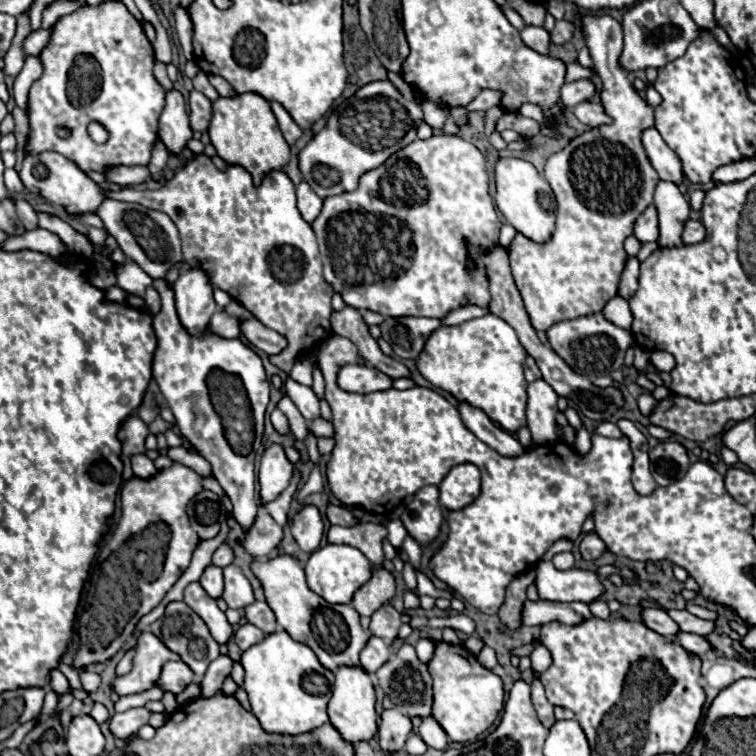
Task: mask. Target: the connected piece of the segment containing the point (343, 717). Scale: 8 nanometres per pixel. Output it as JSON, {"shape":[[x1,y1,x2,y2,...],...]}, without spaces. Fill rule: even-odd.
{"shape":[[339,666,335,672,333,696,329,700,329,720,345,740,353,744,371,740,378,732,379,716,375,710,376,694,369,674,361,666]]}

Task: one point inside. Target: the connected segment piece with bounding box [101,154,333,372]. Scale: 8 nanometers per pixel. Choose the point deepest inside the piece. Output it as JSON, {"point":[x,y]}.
{"point":[261,251]}

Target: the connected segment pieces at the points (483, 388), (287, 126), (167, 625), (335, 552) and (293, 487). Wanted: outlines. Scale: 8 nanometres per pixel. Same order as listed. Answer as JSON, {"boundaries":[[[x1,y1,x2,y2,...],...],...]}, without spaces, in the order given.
{"boundaries":[[[487,314,483,318,473,318,473,320,463,322,459,326,451,326,451,328,441,326,441,328,437,328,425,340,425,348,421,350,421,354,417,358,417,370,433,386,437,386,441,390,447,390,449,394,453,394,461,402,465,400,471,406,481,408,493,422,497,422,507,432,515,434,521,426,527,424,527,392,525,392,527,380,523,376,523,360,525,360,525,356,527,356,527,352,519,344,519,338,517,338,515,330,505,320,501,320,499,316]],[[271,102,271,110,273,110,273,114,275,114,277,122,279,122,279,128,281,128,285,140,293,146,297,142,297,138,301,136,303,130,297,126,297,122,289,116,289,112,279,102]],[[171,602,165,608,165,614,149,628,169,650,173,650,181,656,181,660,195,672,195,676,203,676,207,666,219,656,219,644,211,636,209,628,185,602]],[[327,544,319,550,315,550,305,566,307,574,307,584,313,592,323,596,329,604,349,604,351,596,359,586,363,586,371,576,373,576,373,566,365,558,363,552,357,548,345,546,345,544]],[[294,471,288,487,273,502,258,506,259,511,270,514,278,524,284,526,288,523,288,510,300,483,301,474]]]}

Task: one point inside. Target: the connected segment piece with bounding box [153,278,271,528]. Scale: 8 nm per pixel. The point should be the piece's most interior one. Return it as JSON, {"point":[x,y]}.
{"point":[182,362]}

